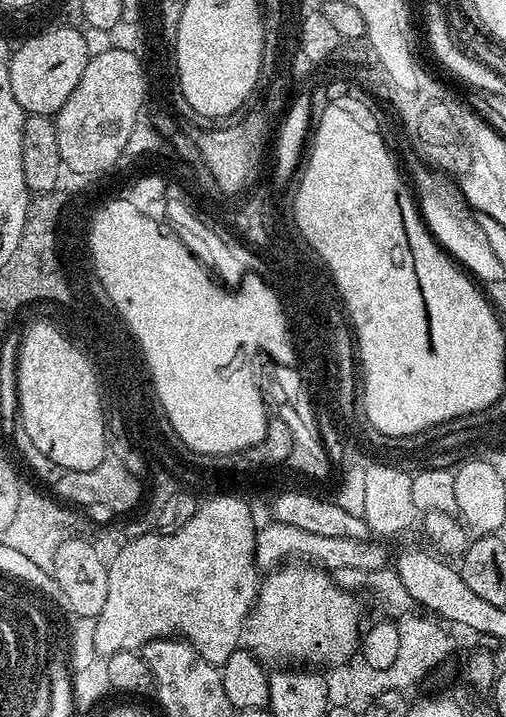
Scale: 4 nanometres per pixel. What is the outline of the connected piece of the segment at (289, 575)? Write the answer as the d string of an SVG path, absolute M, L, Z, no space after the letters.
M288 566L265 576L246 625L246 644L257 660L268 666L333 666L357 651L362 627L356 596L341 588L325 569Z

